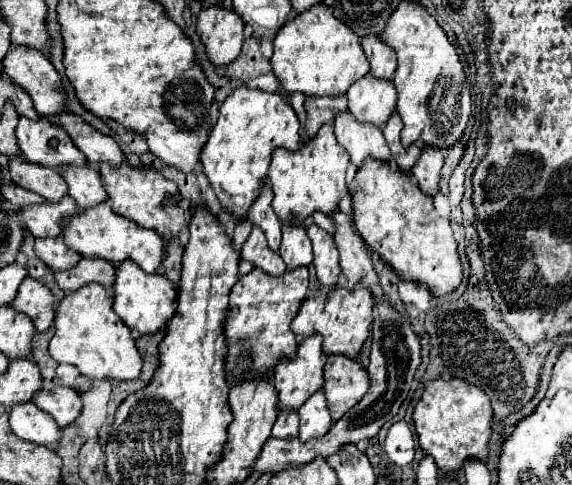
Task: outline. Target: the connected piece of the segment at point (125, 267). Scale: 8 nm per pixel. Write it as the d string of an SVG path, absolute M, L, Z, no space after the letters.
M124 261L122 265L116 267L116 279L112 289L114 289L114 311L118 313L118 317L122 317L122 321L128 327L138 329L140 335L144 333L150 335L164 329L166 321L176 311L176 285L164 275L142 273L142 269L134 265L134 261Z

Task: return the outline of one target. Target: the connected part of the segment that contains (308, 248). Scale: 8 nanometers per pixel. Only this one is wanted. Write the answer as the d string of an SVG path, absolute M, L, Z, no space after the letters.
M282 225L282 243L278 249L288 269L310 265L312 263L312 243L306 235L306 229L298 229L298 225Z

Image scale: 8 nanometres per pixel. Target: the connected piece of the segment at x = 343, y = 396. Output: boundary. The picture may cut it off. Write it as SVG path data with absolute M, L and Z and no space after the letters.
M328 355L322 389L328 399L330 415L338 421L368 391L368 375L358 361L346 355Z

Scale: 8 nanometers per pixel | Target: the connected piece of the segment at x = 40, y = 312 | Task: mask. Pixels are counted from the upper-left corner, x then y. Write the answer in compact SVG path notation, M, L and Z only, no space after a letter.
M24 277L18 295L14 299L16 311L26 313L38 331L40 319L54 319L54 299L48 287L32 277Z

